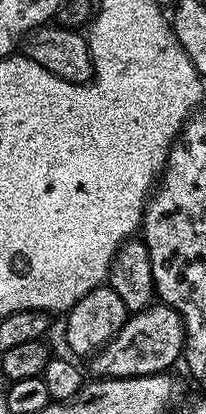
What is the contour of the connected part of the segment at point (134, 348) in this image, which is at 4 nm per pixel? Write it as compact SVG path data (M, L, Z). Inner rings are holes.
M156 302L140 312L131 313L114 339L95 353L91 357L90 363L92 363L93 370L96 371L95 375L100 378L121 380L122 378L134 378L135 376L154 376L167 373L169 371L168 367L175 360L179 361L181 359L183 350L184 323L180 321L180 315L174 309L169 308L167 304Z

